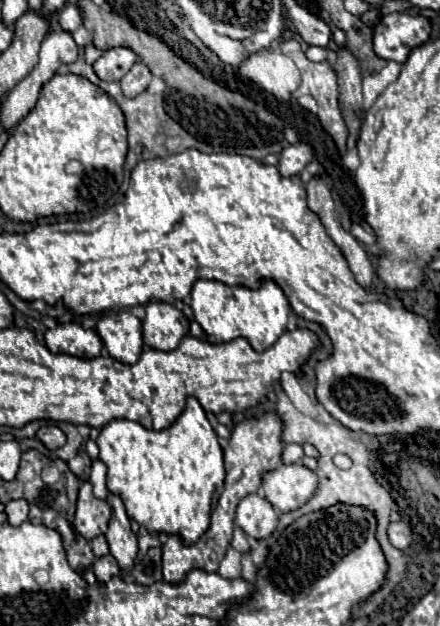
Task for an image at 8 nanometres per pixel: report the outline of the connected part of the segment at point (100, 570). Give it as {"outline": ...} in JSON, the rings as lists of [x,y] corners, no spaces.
{"outline":[[[111,554],[97,558],[93,570],[95,570],[95,576],[99,582],[109,582],[113,576],[119,576],[119,572],[121,572],[117,560]]]}

